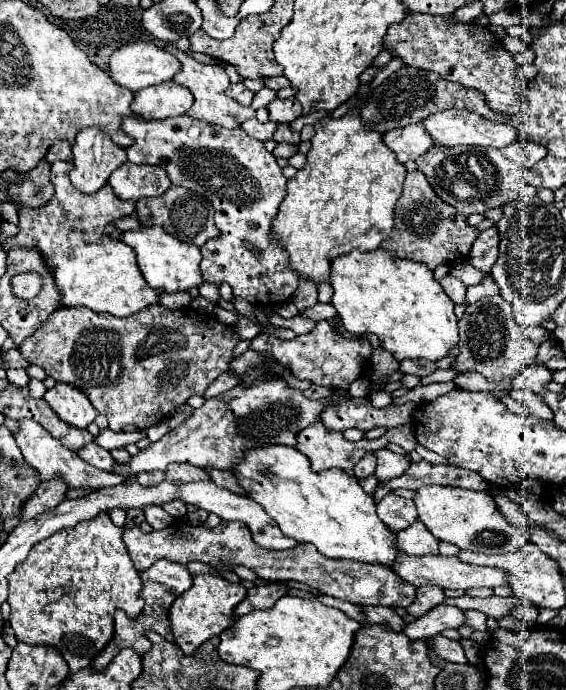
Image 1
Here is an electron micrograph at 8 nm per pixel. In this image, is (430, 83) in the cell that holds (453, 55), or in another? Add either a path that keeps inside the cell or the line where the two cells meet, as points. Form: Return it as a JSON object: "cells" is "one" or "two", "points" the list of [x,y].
{"cells":"two","points":[[404,66],[432,71],[447,81],[459,83],[459,85],[467,89],[480,91],[484,95],[487,107],[491,111],[507,116]]}

